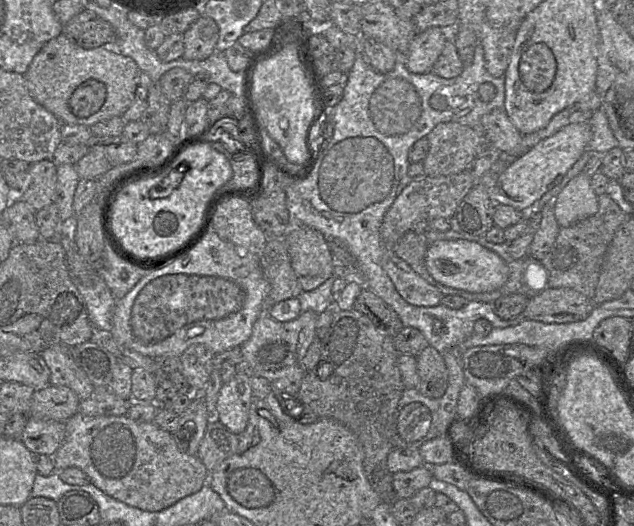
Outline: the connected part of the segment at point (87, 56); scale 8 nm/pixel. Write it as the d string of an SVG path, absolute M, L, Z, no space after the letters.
M61 33L39 50L23 75L31 96L62 124L90 127L100 121L123 115L135 99L139 72L132 58L115 49L85 49Z

